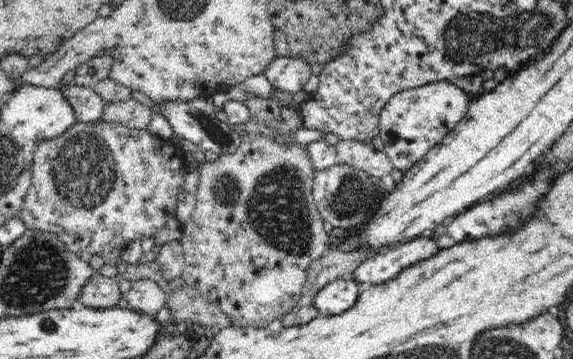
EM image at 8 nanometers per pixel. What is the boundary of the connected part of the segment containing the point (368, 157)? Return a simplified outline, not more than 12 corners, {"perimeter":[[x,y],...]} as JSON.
{"perimeter":[[340,139],[338,164],[382,180],[394,171],[384,150]]}

